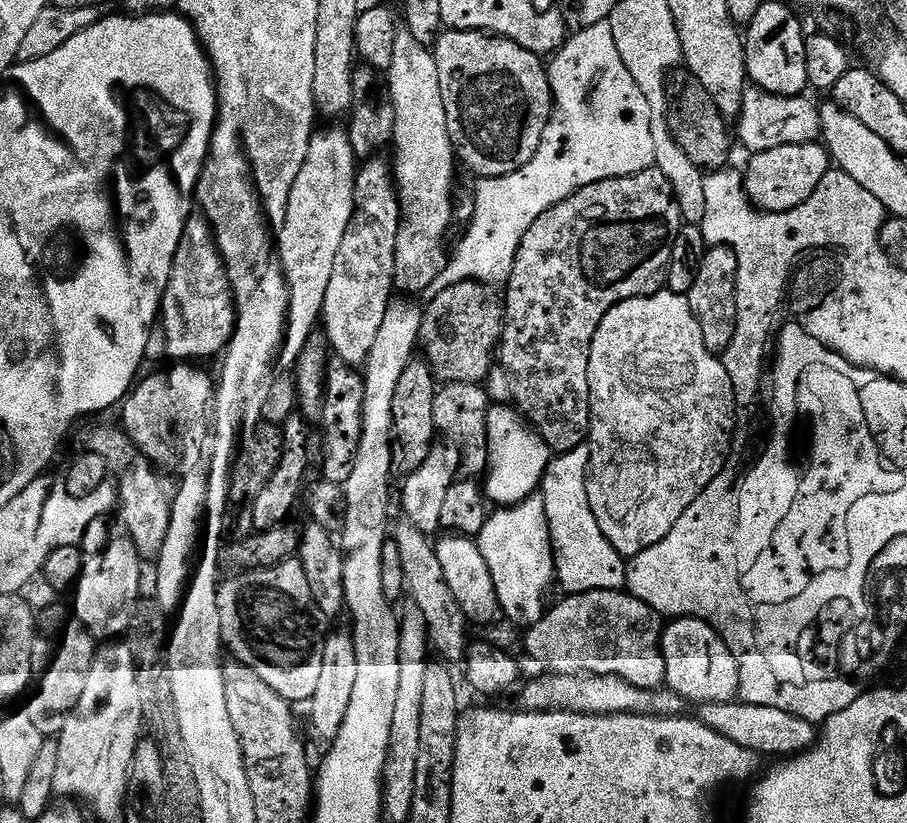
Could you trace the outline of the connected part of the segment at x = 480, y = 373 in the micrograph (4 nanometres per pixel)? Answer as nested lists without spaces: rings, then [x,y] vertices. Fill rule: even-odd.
[[[461,279],[427,303],[420,339],[423,347],[436,356],[435,367],[444,371],[445,381],[480,382],[491,373],[506,323],[504,298],[496,291],[487,281]]]

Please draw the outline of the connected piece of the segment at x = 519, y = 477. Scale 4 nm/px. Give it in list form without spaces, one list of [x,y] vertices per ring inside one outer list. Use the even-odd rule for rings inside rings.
[[[496,402],[488,410],[488,466],[486,469],[488,484],[486,483],[486,490],[491,503],[496,506],[520,504],[525,498],[533,495],[543,485],[548,468],[554,459],[552,445],[515,407],[513,408],[507,408],[504,402]]]

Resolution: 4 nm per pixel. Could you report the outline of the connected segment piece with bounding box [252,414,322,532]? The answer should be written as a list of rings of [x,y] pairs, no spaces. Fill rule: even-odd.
[[[293,414],[283,421],[284,430],[284,453],[278,462],[278,470],[266,482],[266,486],[258,494],[255,508],[252,511],[256,522],[255,531],[265,532],[270,528],[276,528],[279,524],[287,524],[293,519],[292,511],[296,508],[296,503],[300,500],[300,495],[304,492],[304,472],[308,472],[312,467],[317,467],[318,457],[322,452],[321,439],[312,433],[313,426],[303,415]]]

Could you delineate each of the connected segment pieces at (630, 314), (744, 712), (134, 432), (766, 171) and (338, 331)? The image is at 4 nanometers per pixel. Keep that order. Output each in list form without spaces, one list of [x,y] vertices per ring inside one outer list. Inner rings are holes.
[[[661,290],[647,296],[635,296],[616,304],[602,318],[598,326],[598,334],[594,336],[592,343],[592,354],[590,356],[590,375],[592,375],[592,430],[591,439],[598,449],[598,474],[600,470],[600,482],[598,480],[598,491],[603,497],[603,507],[607,515],[620,527],[620,532],[633,544],[633,549],[649,548],[674,526],[678,526],[678,518],[690,510],[705,488],[714,480],[721,477],[728,462],[728,454],[732,450],[732,434],[738,421],[738,409],[736,407],[736,387],[732,381],[732,375],[728,373],[728,365],[717,353],[709,348],[704,337],[704,327],[700,325],[700,319],[696,316],[696,309],[692,307],[692,301],[687,295]]]
[[[739,699],[728,700],[725,704],[699,705],[699,719],[719,732],[725,732],[731,740],[737,740],[745,748],[754,748],[761,754],[773,752],[779,758],[789,757],[807,751],[818,739],[818,728],[815,723],[798,714],[778,710],[774,706],[746,704]]]
[[[180,362],[175,365],[177,368],[172,368],[161,376],[148,376],[144,381],[141,379],[128,393],[122,404],[122,409],[124,408],[123,431],[128,433],[132,443],[152,461],[153,465],[161,469],[172,468],[181,460],[186,466],[185,469],[192,470],[202,460],[202,445],[206,440],[206,421],[209,419],[210,405],[214,399],[214,380],[211,375],[208,377],[202,369],[191,368],[190,364]]]
[[[820,142],[783,144],[774,150],[757,152],[751,159],[746,167],[748,195],[758,208],[767,212],[785,212],[806,202],[834,164]]]
[[[368,160],[356,173],[356,209],[342,250],[334,264],[334,274],[326,290],[322,324],[333,345],[367,354],[376,345],[383,318],[396,288],[396,247],[400,233],[400,197],[393,169],[384,160]]]

